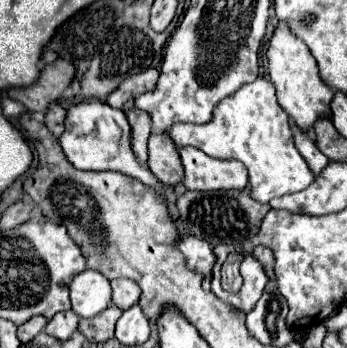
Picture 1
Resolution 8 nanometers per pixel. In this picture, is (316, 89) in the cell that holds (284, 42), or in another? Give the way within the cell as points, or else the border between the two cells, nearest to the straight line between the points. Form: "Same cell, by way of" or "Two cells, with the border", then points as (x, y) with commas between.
Same cell, by way of (303, 66)

